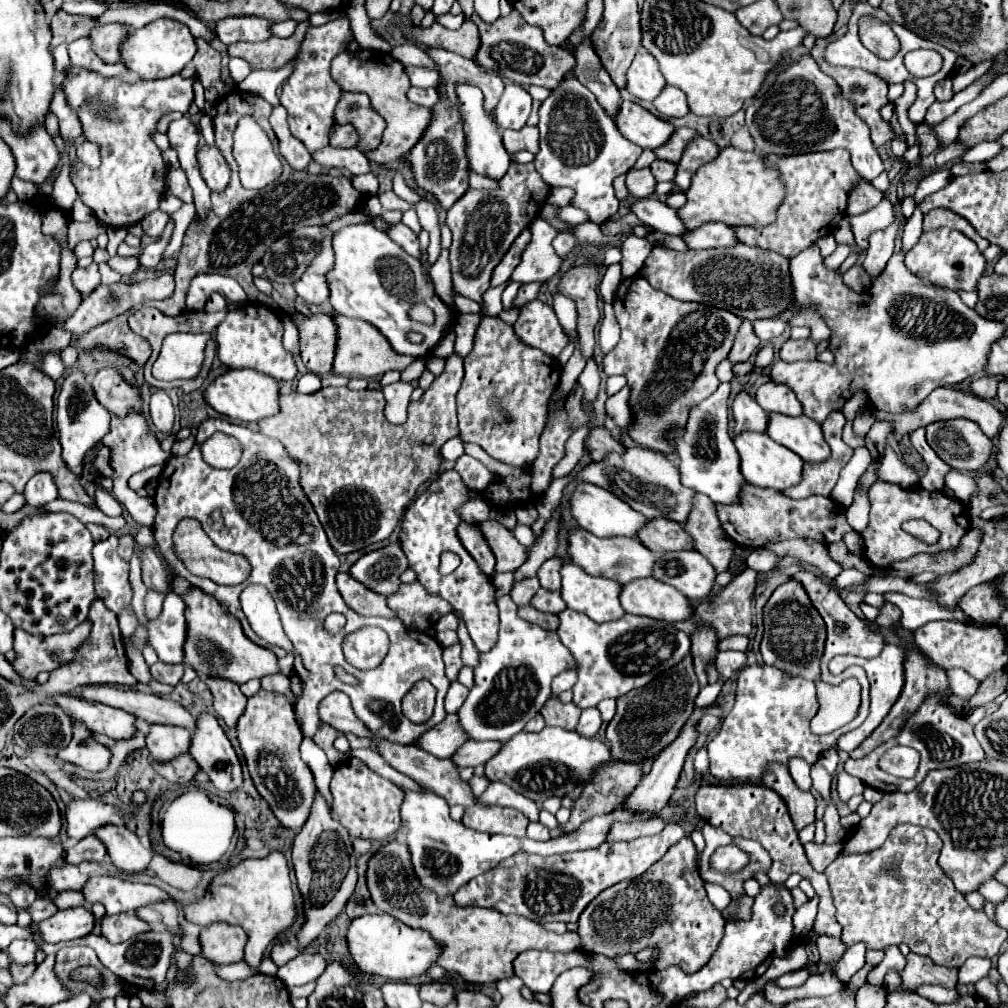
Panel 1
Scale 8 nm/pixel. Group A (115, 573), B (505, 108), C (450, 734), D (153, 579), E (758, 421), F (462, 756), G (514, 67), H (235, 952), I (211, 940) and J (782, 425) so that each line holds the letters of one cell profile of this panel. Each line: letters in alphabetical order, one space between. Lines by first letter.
A
B
C
D
E
F
G
H I
J

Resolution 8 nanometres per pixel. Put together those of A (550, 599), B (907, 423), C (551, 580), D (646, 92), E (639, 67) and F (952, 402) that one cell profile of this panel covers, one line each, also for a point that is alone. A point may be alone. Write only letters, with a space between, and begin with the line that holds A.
A
B F
C
D E

